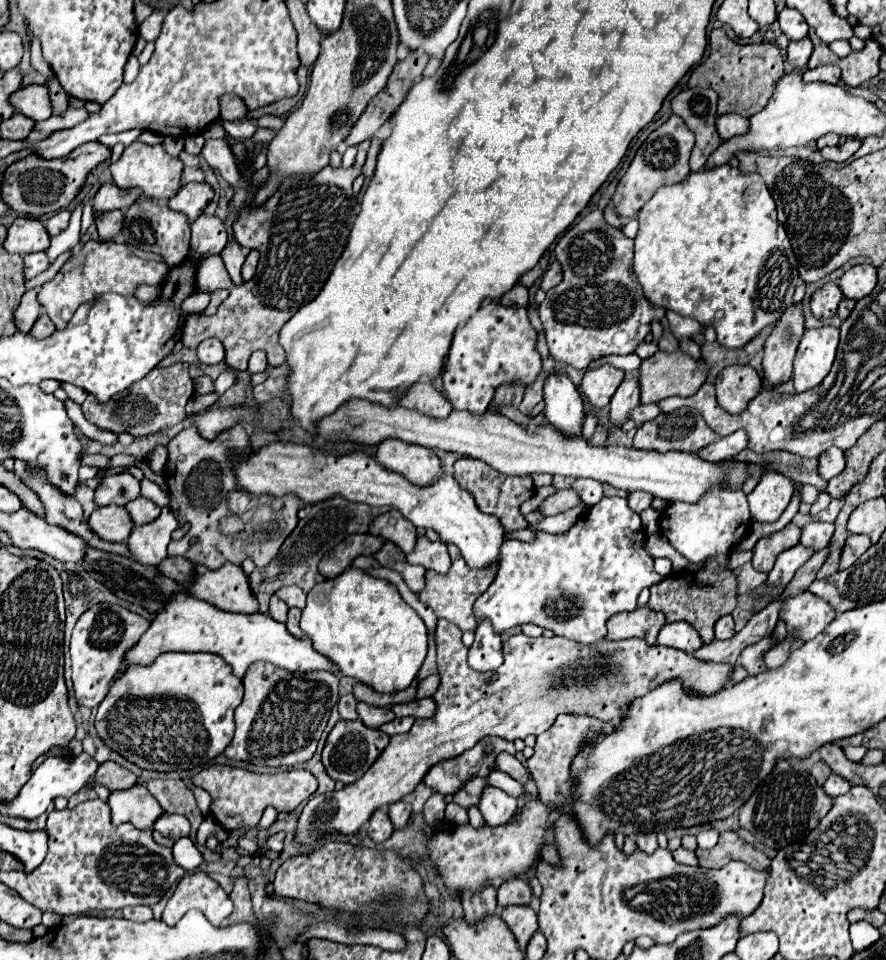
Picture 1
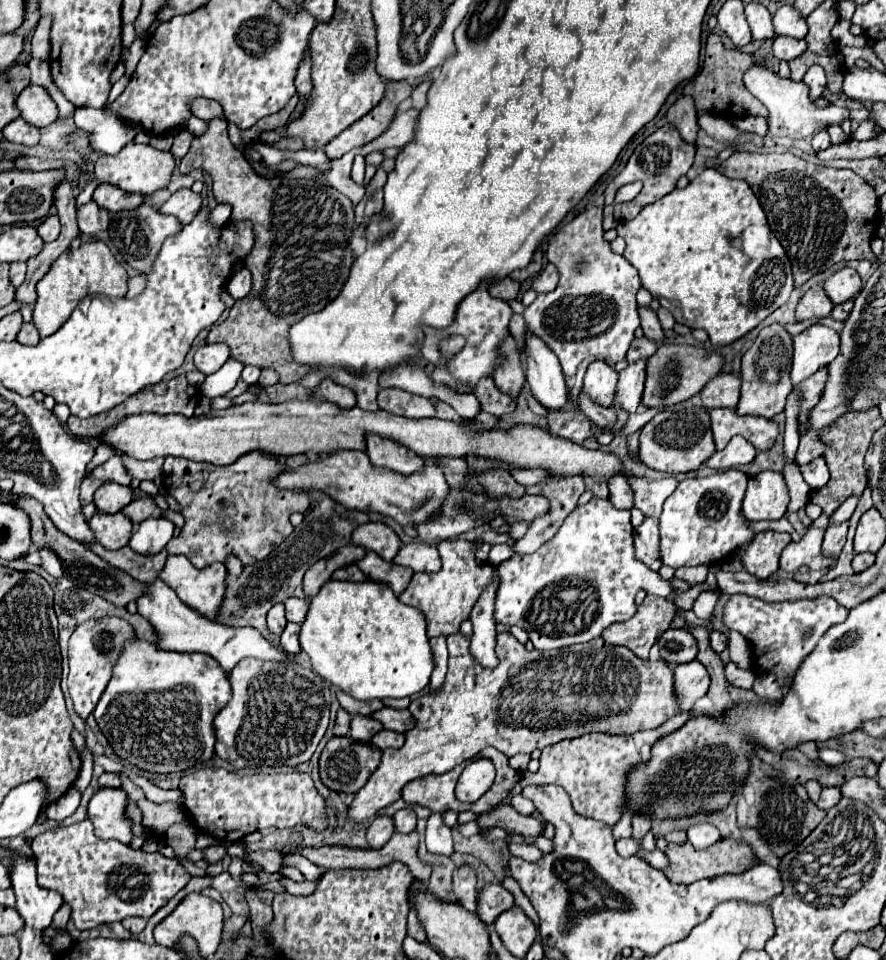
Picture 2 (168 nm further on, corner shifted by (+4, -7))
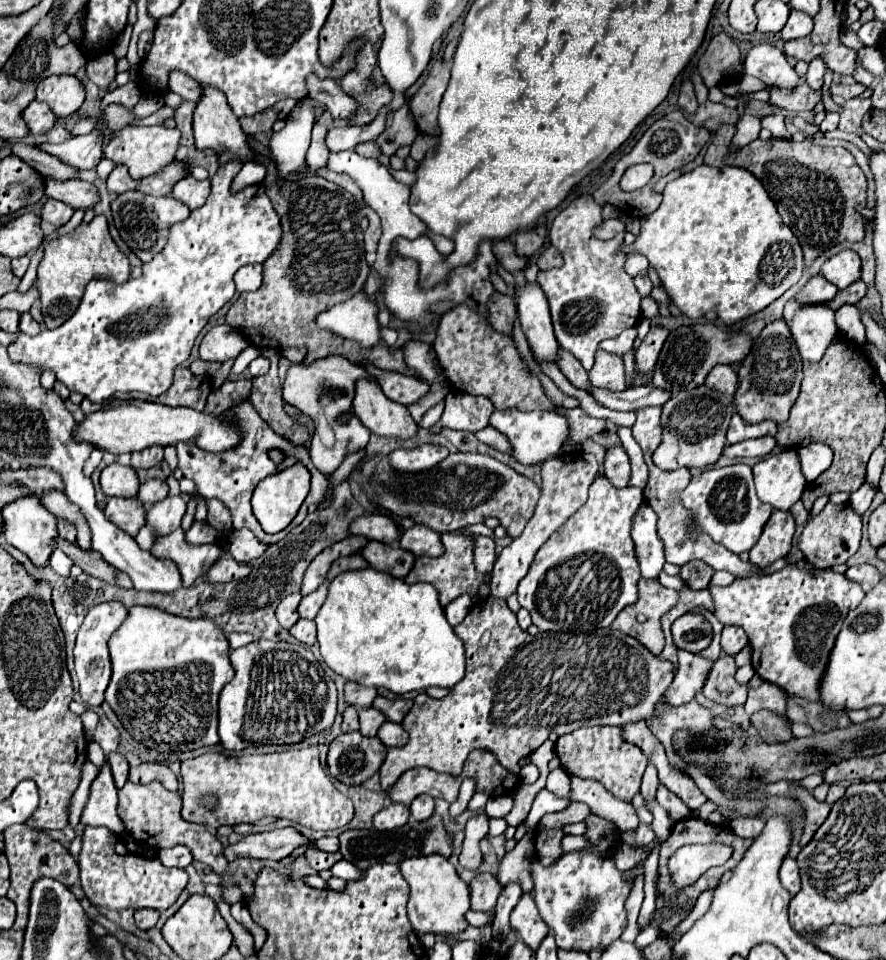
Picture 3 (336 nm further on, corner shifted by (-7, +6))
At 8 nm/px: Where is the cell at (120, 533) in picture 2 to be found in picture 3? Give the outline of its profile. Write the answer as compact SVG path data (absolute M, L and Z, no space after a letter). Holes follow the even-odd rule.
M110 498L104 512L112 524L116 524L120 530L130 534L132 538L138 534L138 530L146 522L146 510L138 502L138 498L128 498L128 500Z

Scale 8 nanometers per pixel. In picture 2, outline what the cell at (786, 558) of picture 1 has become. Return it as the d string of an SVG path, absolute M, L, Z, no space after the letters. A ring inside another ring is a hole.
M809 527L809 531L801 537L797 543L789 543L783 553L781 553L781 569L783 571L797 571L799 567L809 567L813 571L827 571L829 567L835 565L835 557L825 555L821 549L825 529L819 527Z

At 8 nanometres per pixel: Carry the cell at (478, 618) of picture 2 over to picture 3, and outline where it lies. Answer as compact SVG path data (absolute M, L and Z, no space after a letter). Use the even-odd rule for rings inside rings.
M576 452L574 456L564 454L560 458L552 458L542 464L542 496L524 532L518 538L514 538L496 558L492 578L490 578L490 596L492 598L506 600L508 596L516 592L516 586L520 578L524 578L524 574L528 572L538 548L586 502L588 488L594 482L596 474L598 474L598 462L594 454L586 454L586 452Z

